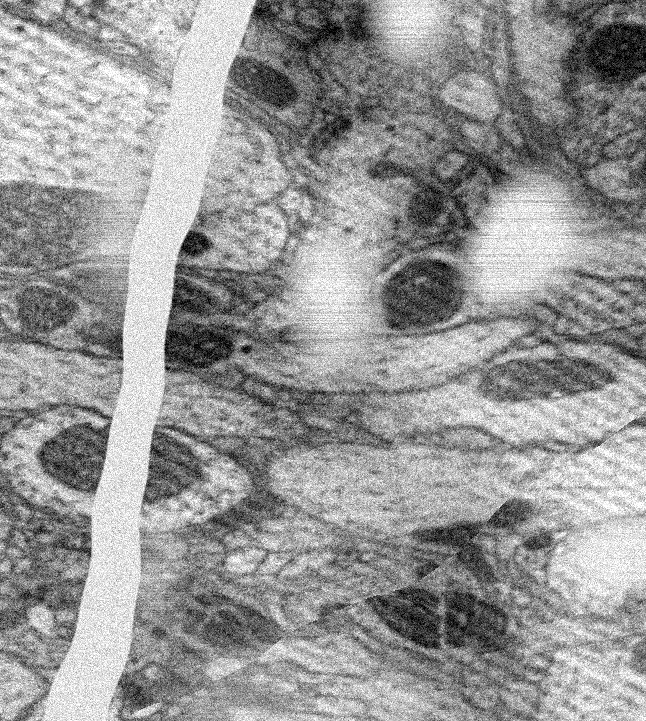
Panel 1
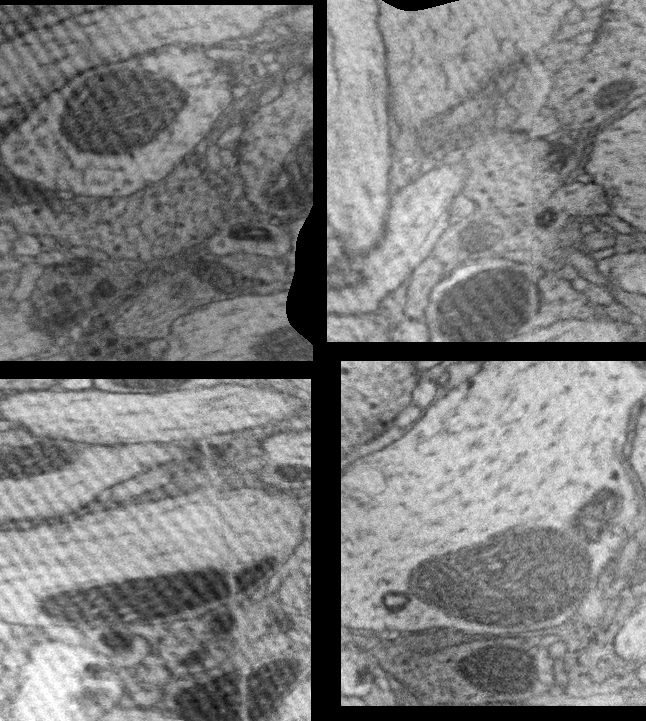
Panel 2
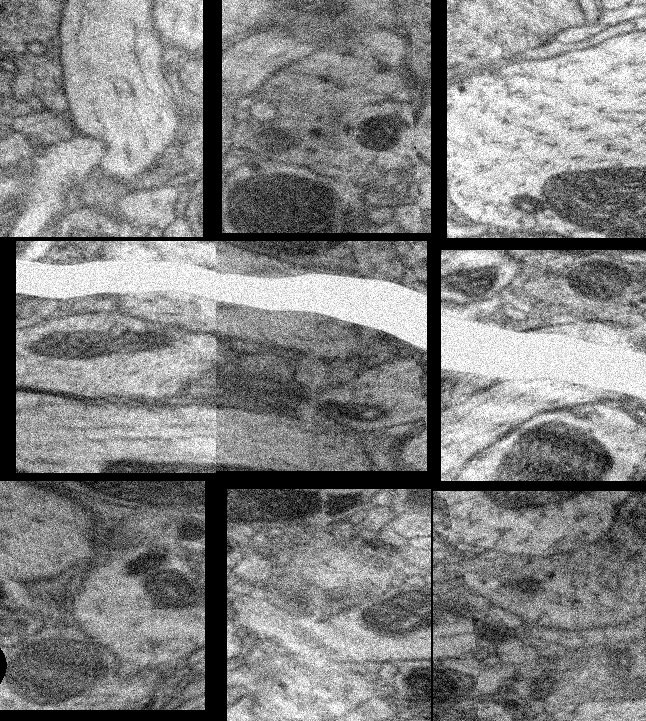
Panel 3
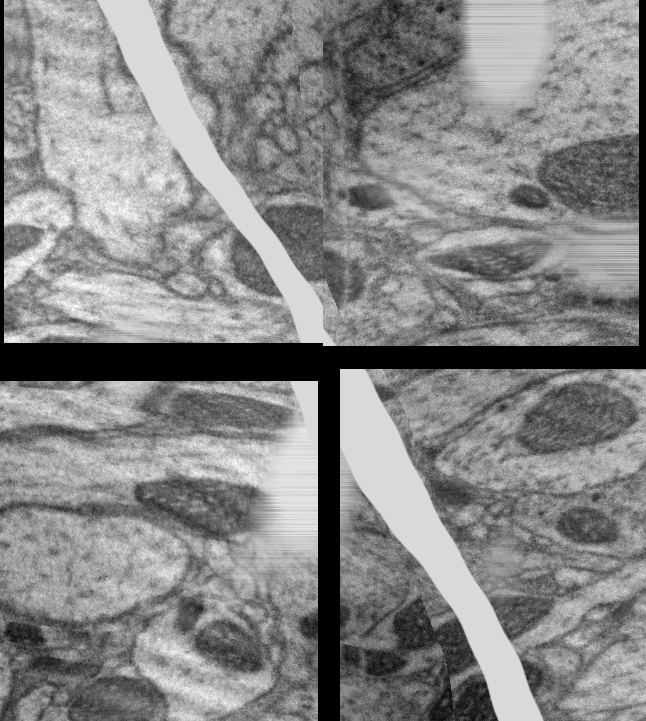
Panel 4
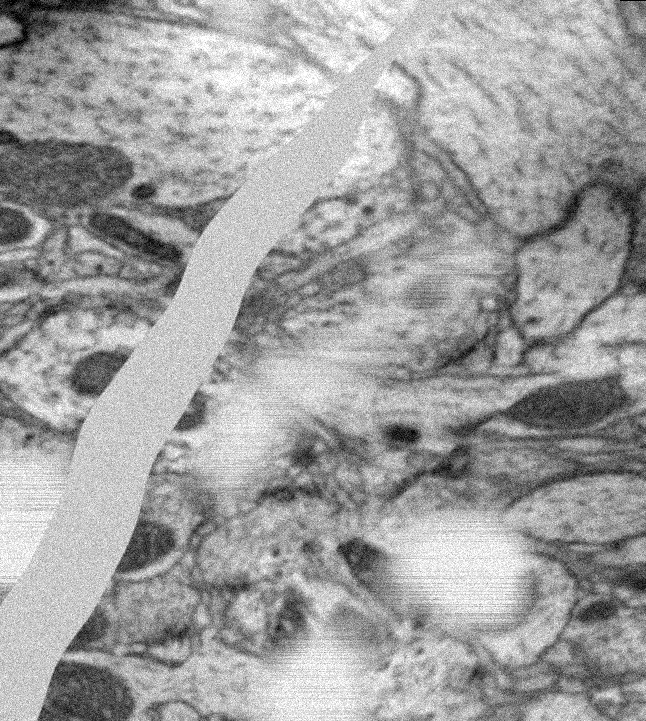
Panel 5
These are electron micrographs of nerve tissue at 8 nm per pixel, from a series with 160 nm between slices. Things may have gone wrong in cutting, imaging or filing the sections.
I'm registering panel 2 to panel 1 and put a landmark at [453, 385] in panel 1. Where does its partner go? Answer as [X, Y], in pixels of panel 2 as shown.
[133, 442]

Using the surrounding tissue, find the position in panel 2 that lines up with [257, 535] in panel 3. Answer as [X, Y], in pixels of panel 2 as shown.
[164, 633]

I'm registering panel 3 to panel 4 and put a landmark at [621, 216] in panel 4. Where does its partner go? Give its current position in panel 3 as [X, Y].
[602, 229]

